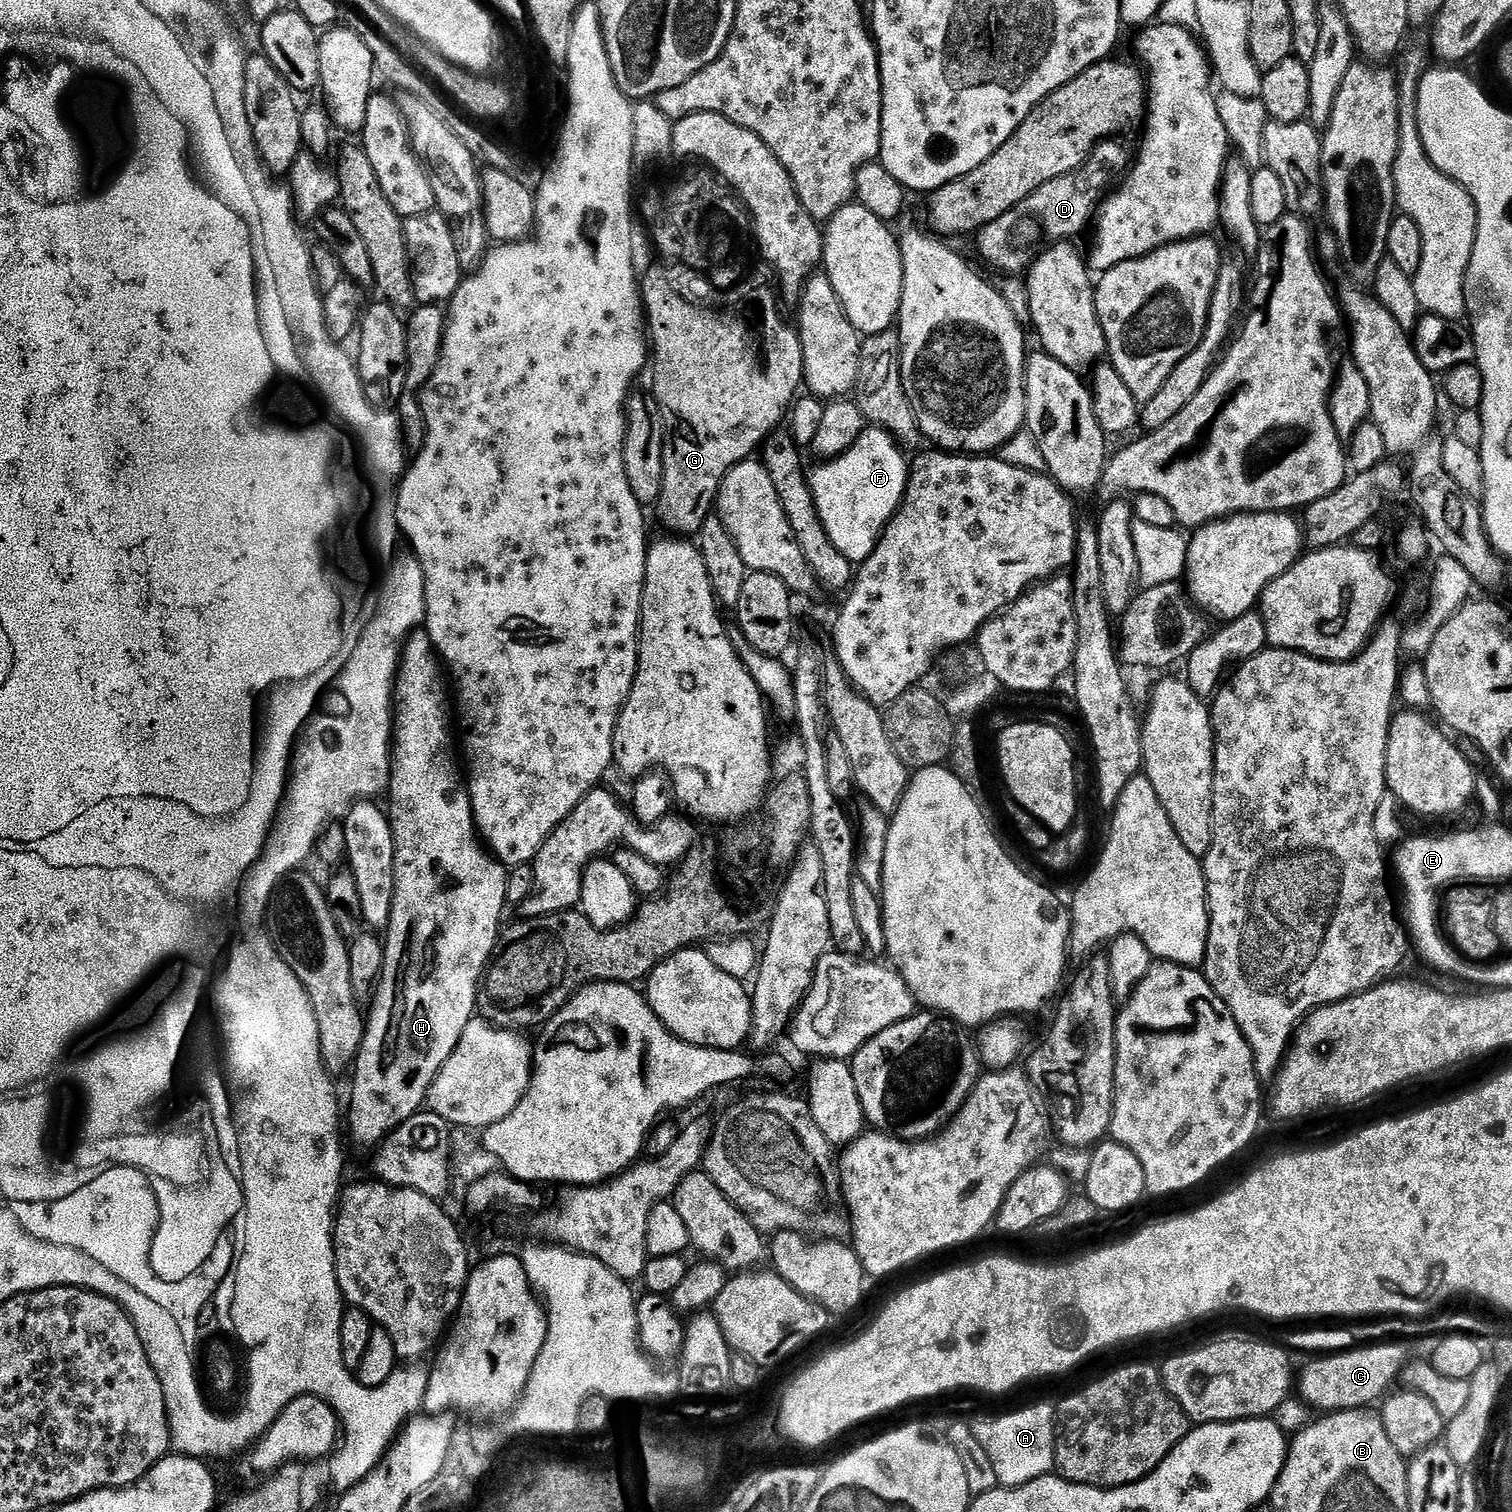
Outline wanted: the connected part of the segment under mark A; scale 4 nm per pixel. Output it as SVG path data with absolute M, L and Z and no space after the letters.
M1034 1404L996 1420L973 1423L977 1440L985 1449L1001 1487L1019 1488L1049 1475L1055 1469L1058 1412L1052 1405Z

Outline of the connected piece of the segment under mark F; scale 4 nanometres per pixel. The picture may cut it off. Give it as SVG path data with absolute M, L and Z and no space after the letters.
M875 426L865 427L860 437L844 453L827 462L817 463L817 468L810 472L810 485L816 509L822 526L834 546L846 554L853 565L859 566L875 550L885 526L892 521L892 516L904 501L904 491L908 485L910 471L909 457L904 457L905 449L897 444L895 438L884 429Z

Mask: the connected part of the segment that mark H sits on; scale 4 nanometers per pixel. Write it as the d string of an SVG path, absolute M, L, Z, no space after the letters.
M433 647L433 648L412 648L412 652L410 652L410 651L408 651L408 650L407 650L407 649L406 649L406 648L404 648L404 649L403 649L403 657L402 657L402 667L401 667L401 668L400 668L400 669L399 669L399 673L398 673L398 679L397 679L397 681L396 681L396 683L395 683L395 695L394 695L394 700L395 700L395 704L394 704L394 759L393 759L393 761L392 761L392 778L391 778L391 785L390 785L390 795L391 795L391 794L392 794L392 810L391 810L391 808L390 808L390 819L391 819L391 823L392 823L392 828L393 828L393 836L394 836L394 838L395 838L395 839L396 839L396 893L395 893L395 894L394 894L394 898L393 898L393 908L392 908L392 916L391 916L391 917L390 917L390 918L389 918L389 922L388 922L388 926L387 926L387 929L386 929L386 939L385 939L385 940L384 940L384 969L383 969L383 970L382 970L382 974L381 974L381 975L380 975L380 984L379 984L379 985L378 985L378 987L376 987L376 995L375 995L375 996L373 996L373 997L372 997L372 1003L371 1003L371 1005L370 1005L370 1007L369 1007L369 1008L368 1008L368 1009L367 1009L367 1012L366 1012L366 1025L365 1025L365 1027L364 1027L364 1041L363 1041L363 1042L362 1042L362 1046L361 1046L361 1047L360 1047L360 1053L358 1053L358 1055L357 1055L357 1056L356 1056L356 1062L355 1062L355 1065L354 1065L354 1071L353 1071L353 1072L352 1072L352 1073L351 1073L351 1076L352 1076L352 1075L353 1075L353 1076L352 1076L352 1109L350 1109L350 1110L349 1110L349 1112L348 1112L348 1116L347 1116L347 1112L346 1112L346 1128L347 1128L347 1124L348 1124L348 1128L349 1128L349 1130L350 1130L350 1131L352 1131L352 1136L353 1136L353 1138L354 1138L354 1139L356 1139L356 1140L357 1140L357 1142L358 1142L358 1143L360 1143L360 1144L372 1144L372 1145L371 1145L371 1146L379 1146L379 1144L381 1144L381 1142L382 1142L382 1141L383 1141L383 1140L385 1140L385 1138L387 1138L387 1136L389 1136L389 1135L390 1135L390 1133L391 1133L391 1132L392 1132L392 1131L394 1131L394 1130L395 1130L395 1128L397 1128L397 1127L398 1127L398 1126L402 1126L402 1122L406 1122L406 1121L407 1121L407 1120L408 1120L408 1119L410 1119L410 1117L411 1117L411 1116L415 1116L415 1115L416 1115L416 1113L417 1113L417 1112L419 1112L419 1111L421 1111L421 1109L423 1109L423 1108L424 1108L424 1107L425 1107L425 1104L426 1104L426 1101L427 1101L427 1099L428 1099L428 1091L429 1091L429 1090L430 1090L430 1086L431 1086L431 1085L432 1085L432 1083L433 1083L433 1082L434 1082L434 1078L435 1078L435 1077L436 1077L436 1075L437 1075L437 1074L438 1074L438 1070L442 1070L442 1066L443 1066L443 1065L444 1065L444 1063L445 1063L445 1062L446 1062L446 1058L450 1058L450 1054L454 1054L454 1046L458 1046L458 1042L459 1042L459 1041L460 1041L460 1039L461 1039L461 1038L462 1038L462 1030L466 1030L466 1026L467 1026L467 1025L468 1025L468 1023L470 1023L470 1022L471 1022L471 1021L472 1021L472 1019L473 1019L473 1018L474 1018L474 1013L475 1013L475 1012L476 1012L476 1011L477 1011L477 1008L478 1008L478 989L479 989L479 988L480 988L480 987L481 987L481 984L482 984L482 977L483 977L483 976L484 976L484 975L485 975L485 972L486 972L486 969L487 969L487 967L488 967L488 965L489 965L489 963L490 963L490 961L491 961L491 959L492 959L492 957L493 957L493 955L494 955L494 953L495 953L495 952L496 952L496 951L497 951L497 948L498 948L498 937L499 937L499 936L500 936L500 935L501 935L501 932L502 932L502 927L501 927L501 928L500 928L500 915L502 915L502 914L503 914L503 912L504 912L504 908L505 908L505 909L506 909L506 901L507 901L507 898L508 898L508 895L507 895L507 894L506 894L506 886L507 886L507 885L508 885L508 874L509 874L509 869L508 869L508 868L507 868L507 867L505 867L505 865L503 865L503 864L501 864L501 863L500 863L500 861L499 861L499 860L497 860L497 859L496 859L496 857L495 857L495 856L493 856L493 855L491 855L491 854L489 854L489 853L488 853L488 852L487 852L487 851L486 851L486 848L485 848L485 845L484 845L484 844L483 844L483 843L482 843L482 840L481 840L481 837L480 837L480 836L479 836L479 835L478 835L478 829L477 829L477 826L476 826L476 820L475 820L475 819L474 819L474 818L473 818L473 817L472 817L472 797L471 797L471 796L469 796L469 795L468 795L468 789L467 789L467 787L466 787L466 784L465 784L465 781L464 781L464 780L463 780L463 779L462 779L462 776L461 776L461 773L460 773L460 776L459 776L459 774L458 774L458 773L456 773L456 768L455 768L455 766L454 766L454 765L452 765L452 748L451 748L451 746L450 746L450 745L448 745L448 712L447 712L447 710L446 710L446 709L444 709L444 678L445 678L445 682L446 682L446 676L445 676L445 673L444 673L444 672L443 672L443 674L444 674L444 676L443 676L443 674L442 674L442 673L440 673L440 668L441 668L441 670L442 670L442 660L441 660L441 658L440 658L440 656L438 656L438 655L437 655L437 651L436 651L436 649L435 649L435 648L434 648L434 647Z

